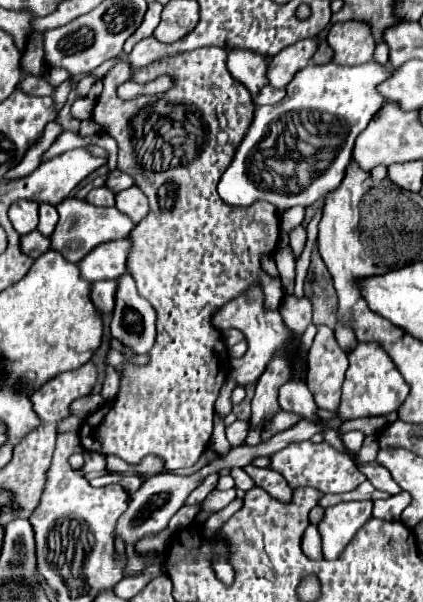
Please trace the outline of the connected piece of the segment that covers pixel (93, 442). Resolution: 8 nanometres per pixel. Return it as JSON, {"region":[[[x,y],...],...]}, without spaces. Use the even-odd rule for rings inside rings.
{"region":[[[199,48],[181,56],[171,56],[169,60],[161,60],[161,64],[153,64],[153,68],[141,68],[141,72],[133,72],[129,62],[123,60],[105,76],[103,86],[105,88],[93,110],[93,120],[101,122],[105,130],[117,140],[117,168],[135,178],[151,206],[149,216],[141,220],[129,236],[133,248],[127,268],[137,282],[139,294],[147,298],[157,312],[157,340],[149,352],[151,362],[147,366],[125,364],[117,368],[121,374],[121,392],[113,402],[103,404],[101,410],[95,412],[81,428],[83,448],[103,456],[115,454],[131,466],[153,454],[163,460],[167,470],[191,468],[209,446],[213,432],[213,406],[229,372],[227,348],[221,334],[211,324],[213,312],[217,312],[217,308],[221,308],[221,304],[229,302],[233,296],[245,292],[253,280],[261,280],[267,308],[279,308],[283,298],[281,282],[267,276],[259,262],[261,256],[271,254],[279,242],[279,218],[275,206],[261,200],[249,208],[233,208],[217,194],[217,182],[245,138],[247,128],[253,122],[255,108],[249,92],[245,92],[245,88],[229,76],[229,70],[225,68],[225,50],[221,48]],[[157,74],[171,74],[175,86],[165,94],[141,96],[135,100],[117,98],[119,82],[135,78],[139,84],[147,84],[155,80]],[[219,120],[227,120],[225,128],[219,124]],[[221,130],[227,130],[225,144],[219,140]]]}

